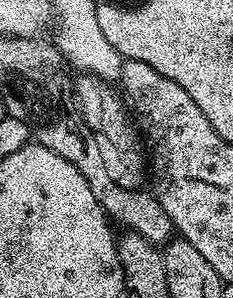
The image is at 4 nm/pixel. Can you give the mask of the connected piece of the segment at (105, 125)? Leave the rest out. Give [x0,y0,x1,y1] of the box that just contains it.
[73,73,147,189]

